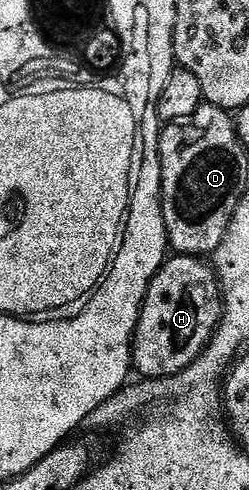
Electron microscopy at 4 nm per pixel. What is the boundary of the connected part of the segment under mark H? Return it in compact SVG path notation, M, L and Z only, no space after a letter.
M182 254L172 255L163 261L159 268L159 272L153 278L153 282L149 286L149 290L143 299L143 305L139 311L139 321L135 327L135 336L131 340L131 363L136 373L140 372L140 377L149 380L163 380L167 376L175 376L178 372L185 371L189 365L196 360L202 352L207 349L207 343L213 338L213 334L219 328L219 322L223 319L223 290L219 283L219 277L216 276L214 267L206 259L197 256L185 256Z

